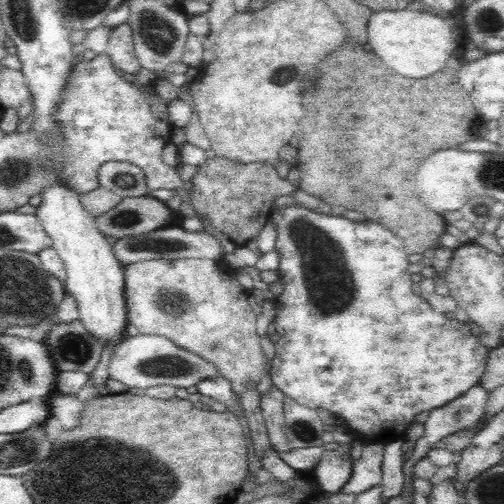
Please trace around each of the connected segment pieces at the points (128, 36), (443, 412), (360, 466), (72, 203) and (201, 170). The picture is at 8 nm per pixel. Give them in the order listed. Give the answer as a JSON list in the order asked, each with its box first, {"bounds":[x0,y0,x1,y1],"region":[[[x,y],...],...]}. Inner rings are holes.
[{"bounds":[105,22,141,74],"region":[[[127,22],[112,28],[105,53],[113,66],[124,73],[137,74],[141,68],[133,47],[133,30]]]},{"bounds":[412,383,488,460],"region":[[[478,383],[462,396],[434,408],[428,413],[424,434],[415,442],[412,455],[416,460],[427,456],[435,442],[461,430],[475,429],[485,415],[488,391]]]},{"bounds":[336,442,384,495],"region":[[[364,442],[361,458],[353,461],[350,480],[342,486],[340,492],[336,493],[357,495],[373,486],[380,485],[382,480],[382,458],[384,458],[384,446],[380,442]]]},{"bounds":[35,182,129,349],"region":[[[58,182],[54,186],[48,186],[40,192],[40,206],[38,213],[35,215],[44,227],[44,231],[48,233],[48,237],[52,239],[52,247],[60,255],[66,267],[67,277],[64,280],[67,294],[72,295],[78,303],[79,319],[86,327],[86,330],[99,340],[99,343],[104,347],[104,344],[113,344],[115,349],[121,340],[126,336],[126,326],[129,324],[128,315],[126,314],[126,299],[125,299],[125,267],[118,262],[111,249],[110,239],[102,234],[96,224],[94,218],[84,211],[80,194],[68,188],[65,184]]]},{"bounds":[187,157,298,246],"region":[[[223,157],[207,158],[204,160],[200,166],[197,166],[197,171],[190,181],[193,187],[187,193],[187,197],[197,217],[200,220],[203,218],[208,219],[216,230],[219,230],[222,234],[226,234],[232,242],[239,246],[246,245],[249,240],[256,238],[260,234],[260,230],[264,228],[271,218],[274,208],[274,198],[292,195],[298,190],[298,186],[293,185],[290,183],[290,180],[281,178],[278,175],[278,171],[276,171],[276,167],[272,163],[260,161],[242,164]]]}]

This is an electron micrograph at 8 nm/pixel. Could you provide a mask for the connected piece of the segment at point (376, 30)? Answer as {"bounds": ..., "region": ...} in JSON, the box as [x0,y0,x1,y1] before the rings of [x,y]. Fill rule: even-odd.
{"bounds":[367,5,458,78],"region":[[[419,5],[374,11],[367,22],[368,44],[388,68],[408,78],[424,78],[442,70],[458,46],[454,28],[448,26],[448,22],[450,20],[436,16],[435,12]]]}

